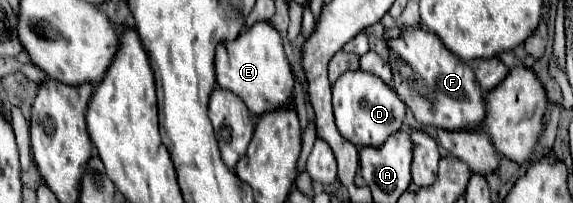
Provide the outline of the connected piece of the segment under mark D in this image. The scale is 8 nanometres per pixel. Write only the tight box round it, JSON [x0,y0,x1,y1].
[333,71,405,147]

